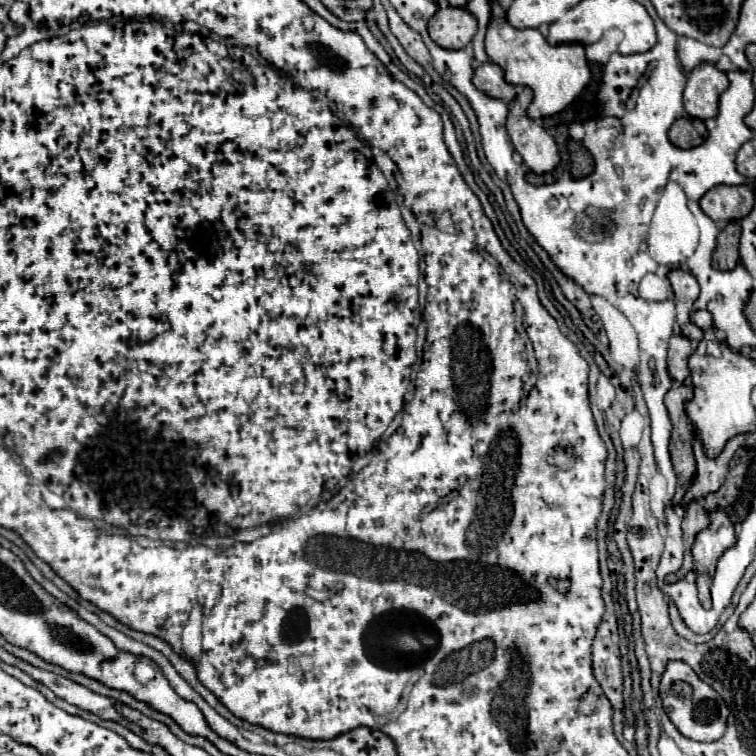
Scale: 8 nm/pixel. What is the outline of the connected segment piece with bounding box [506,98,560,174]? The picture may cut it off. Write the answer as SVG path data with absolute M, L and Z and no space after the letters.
M516 98L514 104L510 106L506 130L508 136L518 150L518 154L524 158L524 164L536 172L536 174L546 174L552 172L552 168L558 164L558 146L554 138L534 120L530 120L524 114L524 102L518 102L522 98Z

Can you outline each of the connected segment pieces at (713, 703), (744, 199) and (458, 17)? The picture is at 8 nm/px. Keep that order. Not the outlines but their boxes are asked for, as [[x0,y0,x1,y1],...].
[[660,662,728,742],[700,186,754,222],[428,6,476,50]]

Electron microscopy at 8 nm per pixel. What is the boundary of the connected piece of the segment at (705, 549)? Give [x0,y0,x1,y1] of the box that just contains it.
[692,510,736,608]

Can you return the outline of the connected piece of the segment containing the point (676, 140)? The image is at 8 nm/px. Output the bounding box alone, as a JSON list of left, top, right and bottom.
[668,116,708,150]

